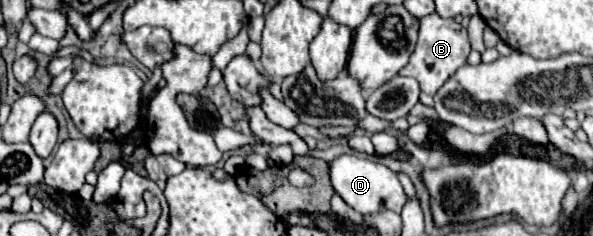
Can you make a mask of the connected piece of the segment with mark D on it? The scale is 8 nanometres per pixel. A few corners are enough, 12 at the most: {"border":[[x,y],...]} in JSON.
{"border":[[367,154],[330,162],[330,184],[360,214],[402,212],[404,188]]}

